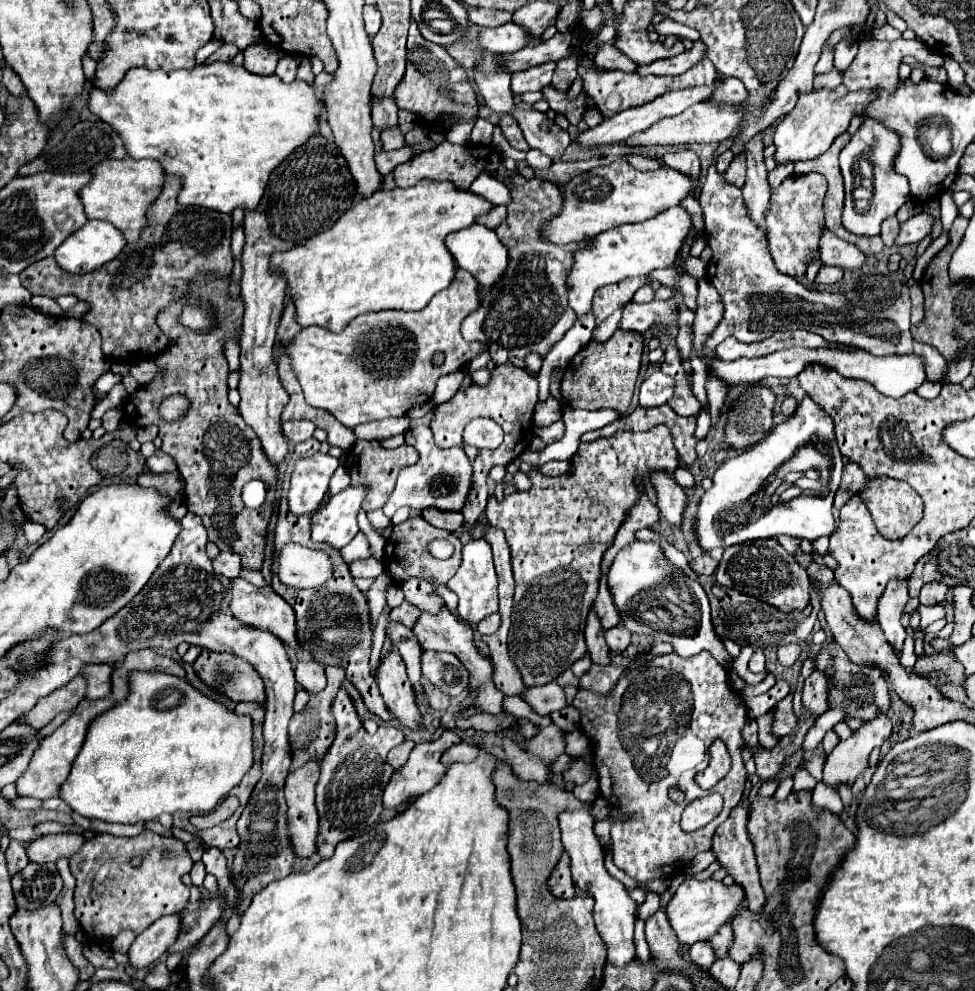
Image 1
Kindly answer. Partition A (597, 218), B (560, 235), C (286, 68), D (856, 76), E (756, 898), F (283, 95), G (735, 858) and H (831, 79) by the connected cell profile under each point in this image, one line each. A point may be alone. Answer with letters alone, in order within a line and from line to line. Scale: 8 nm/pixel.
A B
C
D
E G
F
H

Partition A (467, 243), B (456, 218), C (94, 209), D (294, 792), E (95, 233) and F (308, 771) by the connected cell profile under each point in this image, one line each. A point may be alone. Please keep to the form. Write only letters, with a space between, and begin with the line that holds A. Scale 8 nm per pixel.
A
B
C
D F
E

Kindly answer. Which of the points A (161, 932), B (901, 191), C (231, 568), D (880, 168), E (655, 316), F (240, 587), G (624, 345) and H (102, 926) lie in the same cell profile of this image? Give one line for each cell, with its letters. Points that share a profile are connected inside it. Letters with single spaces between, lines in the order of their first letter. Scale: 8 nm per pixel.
A
B D
C
E
F
G
H

